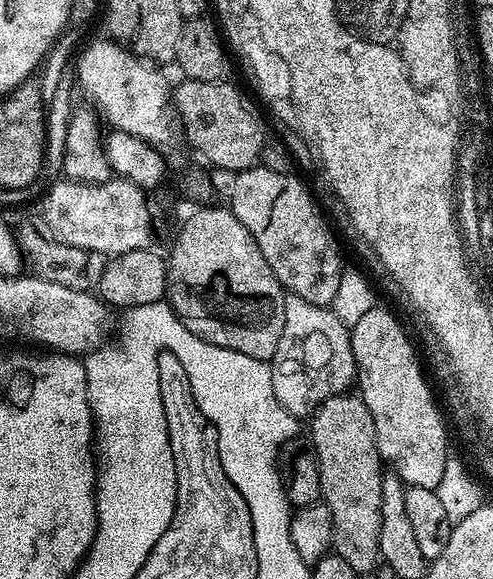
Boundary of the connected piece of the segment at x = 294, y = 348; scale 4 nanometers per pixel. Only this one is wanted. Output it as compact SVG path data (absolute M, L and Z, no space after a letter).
M285 294L285 329L281 329L271 376L277 401L296 417L310 416L329 397L350 392L357 376L349 327L331 309Z

